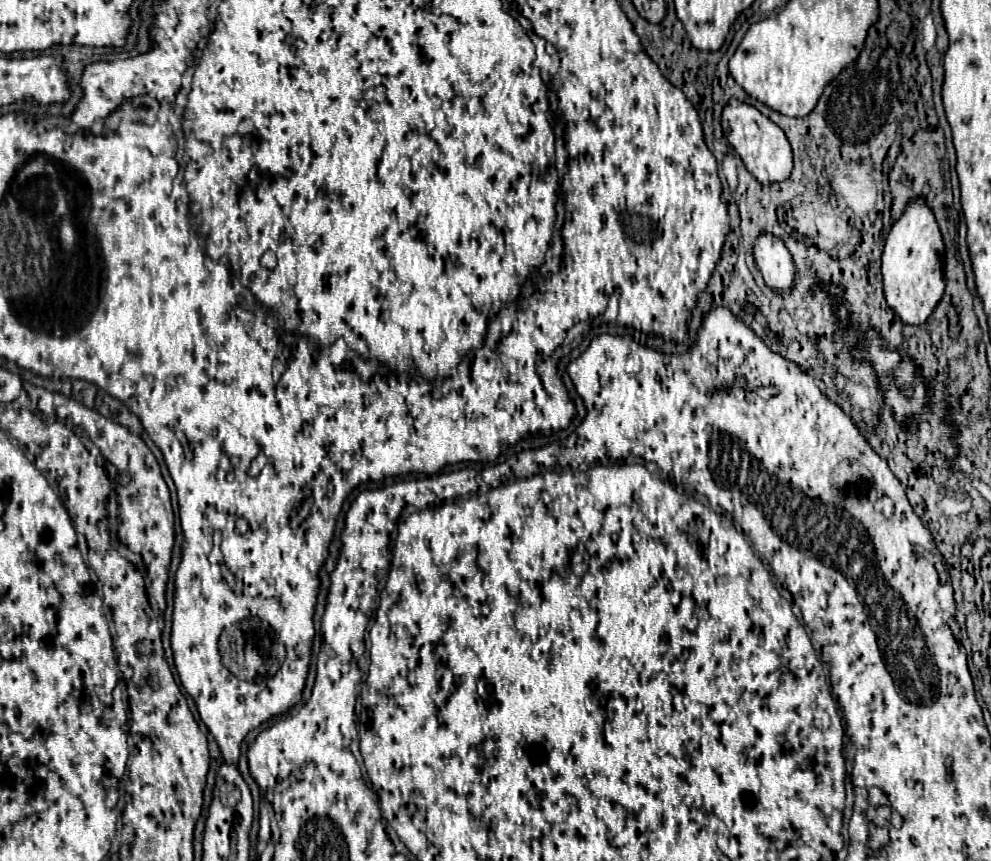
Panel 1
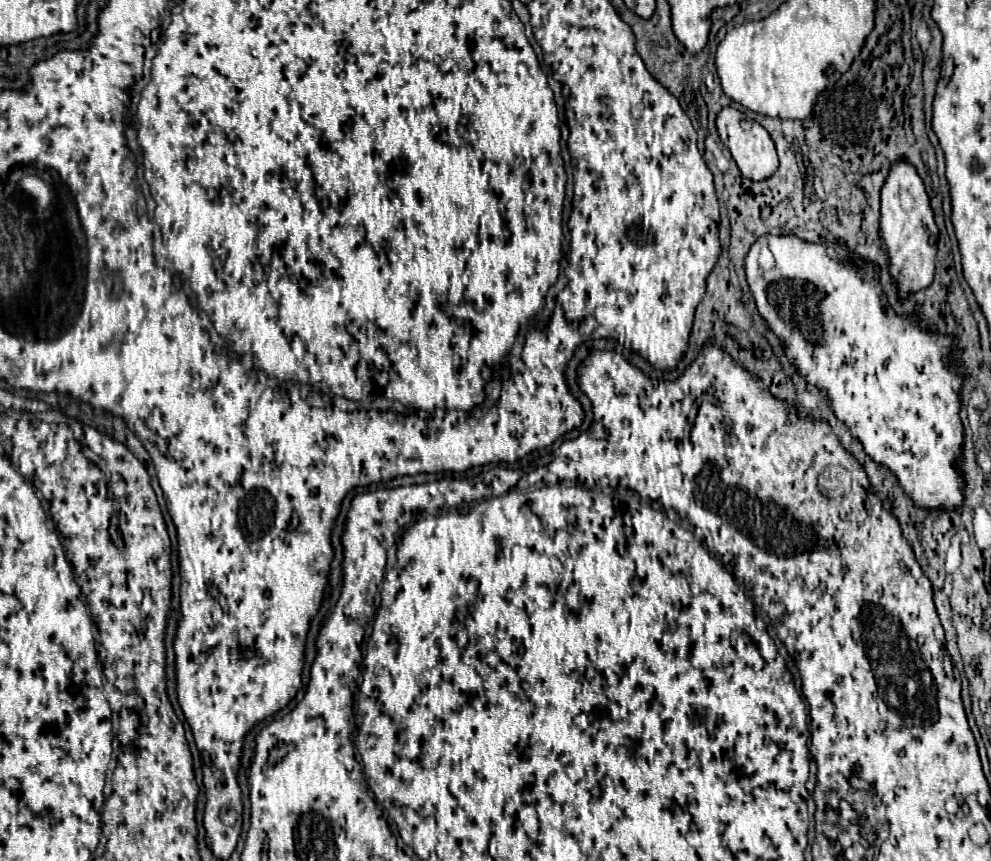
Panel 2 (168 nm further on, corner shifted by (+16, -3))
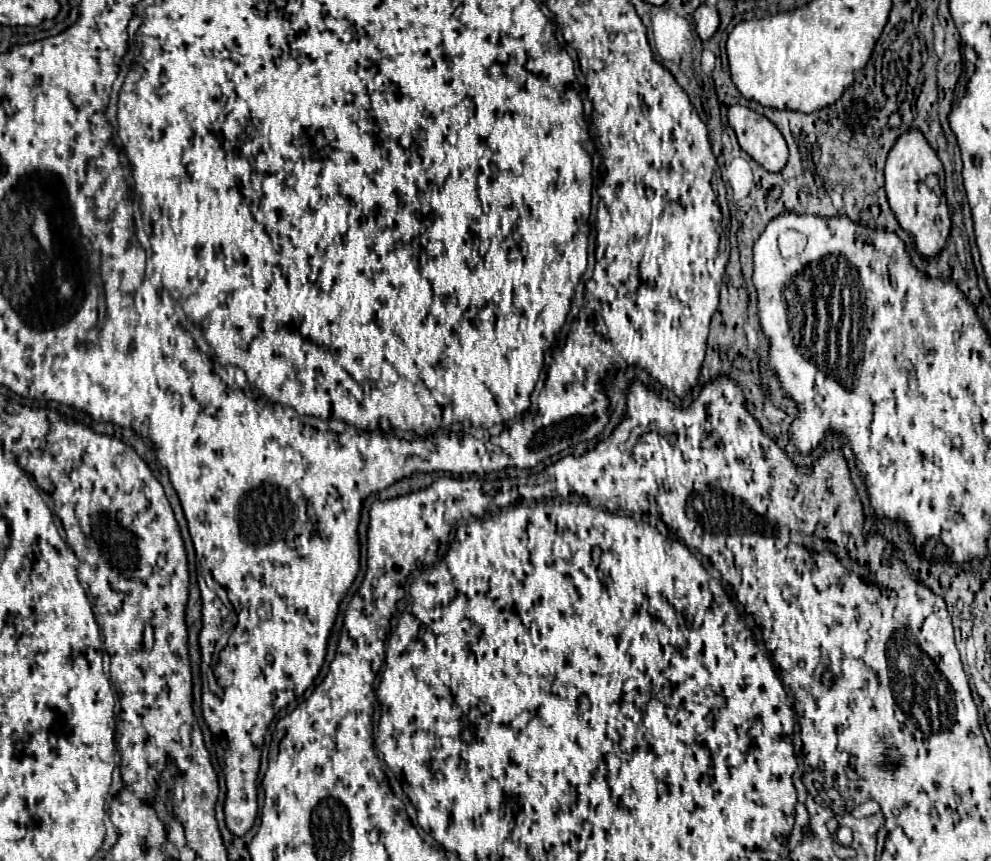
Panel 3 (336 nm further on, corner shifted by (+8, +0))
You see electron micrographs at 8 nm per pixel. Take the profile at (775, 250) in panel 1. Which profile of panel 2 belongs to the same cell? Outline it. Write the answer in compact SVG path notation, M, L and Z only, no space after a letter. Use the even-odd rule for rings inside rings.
M766 235L762 239L758 239L748 255L746 255L746 263L744 263L744 269L746 269L746 279L748 279L748 285L750 285L750 291L756 299L756 307L760 311L760 315L764 317L764 321L770 325L770 329L786 343L786 355L794 361L794 365L798 367L800 375L806 377L808 383L824 389L828 393L828 399L830 399L830 407L834 409L836 417L840 421L844 421L850 429L850 433L862 441L864 445L864 451L868 453L868 457L872 457L876 463L882 463L886 465L898 479L898 483L902 485L902 489L906 491L908 497L914 499L916 505L920 507L930 507L930 509L954 509L962 503L962 493L960 493L960 487L962 487L962 477L960 473L956 471L956 459L960 457L960 449L962 449L962 425L960 425L960 419L958 419L958 407L960 407L960 387L962 387L962 381L956 373L950 373L948 367L946 367L946 355L950 351L950 347L956 343L956 339L952 337L944 337L944 335L938 335L938 333L928 333L928 331L922 331L918 325L916 325L916 317L898 317L898 315L890 315L886 309L882 309L882 305L878 303L878 293L870 291L870 283L864 283L860 281L860 275L858 275L858 269L854 263L848 263L848 265L842 265L834 259L828 257L826 253L826 245L824 243L806 243L798 237L792 237L792 235L786 235L786 237L774 237L774 235ZM762 247L768 247L772 251L772 257L774 257L774 267L772 269L764 269L760 267L760 251Z

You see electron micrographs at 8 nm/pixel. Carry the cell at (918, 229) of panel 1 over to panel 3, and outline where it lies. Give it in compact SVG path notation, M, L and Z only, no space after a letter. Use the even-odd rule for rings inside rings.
M908 130L908 134L902 134L886 158L886 194L890 208L894 210L900 226L914 236L916 250L926 256L934 258L942 246L946 244L946 238L950 234L950 212L946 204L946 196L940 192L934 192L926 186L926 176L938 174L944 176L944 166L934 152L934 148L928 144L924 134L920 130Z

